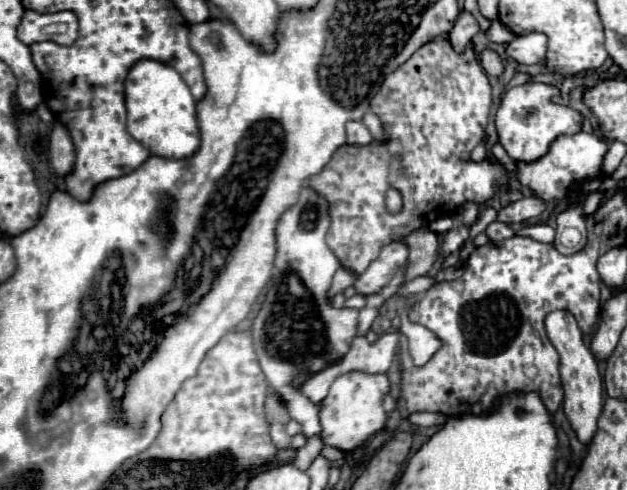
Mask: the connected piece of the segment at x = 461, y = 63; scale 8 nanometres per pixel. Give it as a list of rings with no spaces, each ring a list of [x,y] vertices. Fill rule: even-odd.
[[[445,37],[423,45],[407,63],[385,77],[379,93],[371,99],[371,111],[379,115],[389,139],[385,143],[373,141],[365,147],[343,145],[333,153],[325,171],[309,179],[309,185],[329,201],[331,227],[327,231],[327,245],[345,269],[361,275],[375,261],[387,241],[407,237],[411,231],[429,221],[453,215],[455,209],[467,201],[475,201],[479,205],[489,201],[493,185],[507,187],[501,165],[493,165],[489,161],[469,161],[469,153],[485,135],[485,115],[489,105],[491,85],[471,45],[459,55]],[[389,187],[399,189],[403,195],[403,211],[397,215],[391,215],[385,209],[385,193]]]

